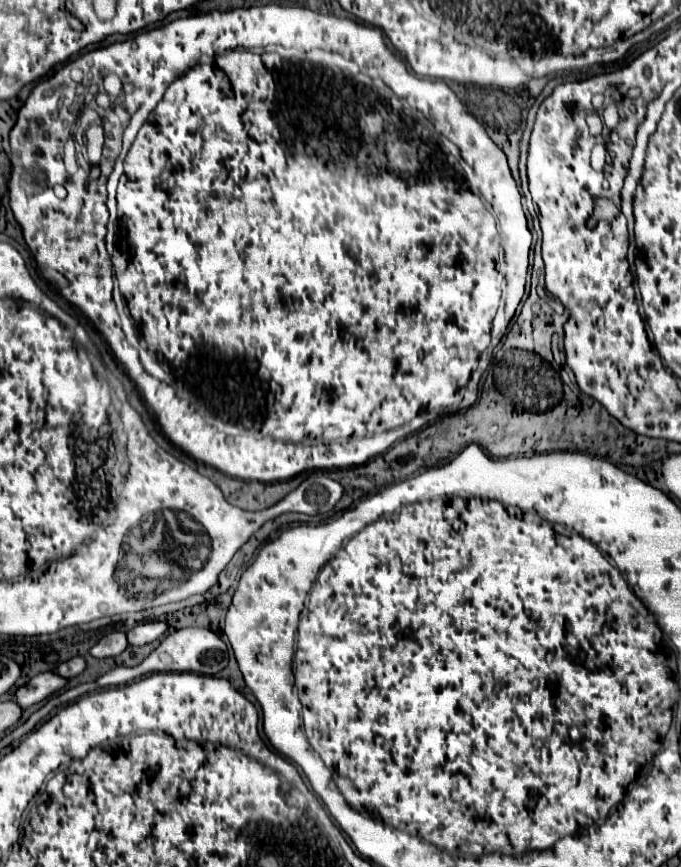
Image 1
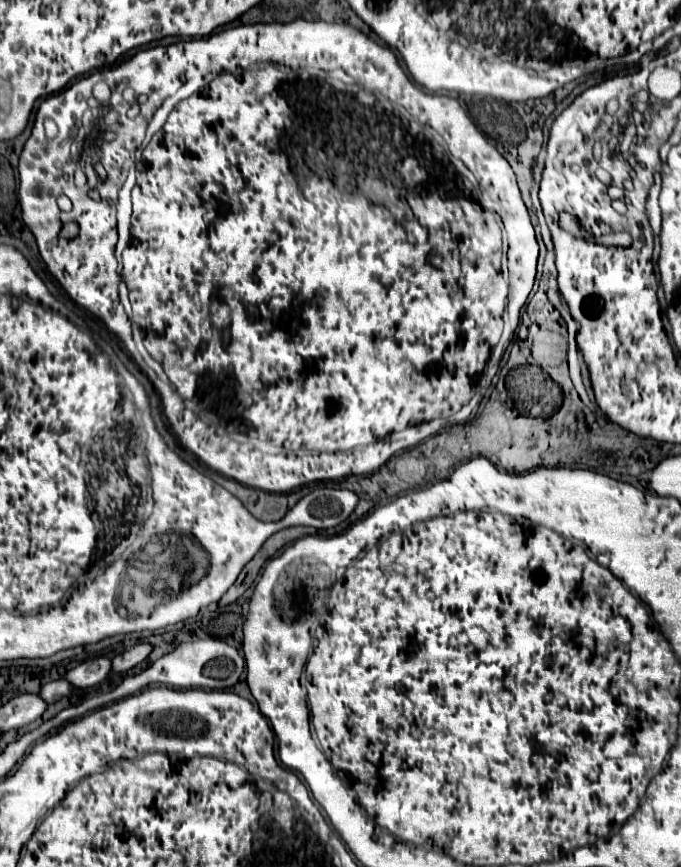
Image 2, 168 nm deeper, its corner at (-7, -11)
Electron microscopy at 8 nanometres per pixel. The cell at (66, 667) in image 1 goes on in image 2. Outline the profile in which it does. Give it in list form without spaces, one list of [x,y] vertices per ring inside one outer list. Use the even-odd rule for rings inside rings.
[[[58,679],[58,681],[50,681],[42,687],[40,691],[40,697],[48,703],[56,703],[60,697],[64,695],[70,695],[72,693],[72,685],[66,681],[66,679]]]

